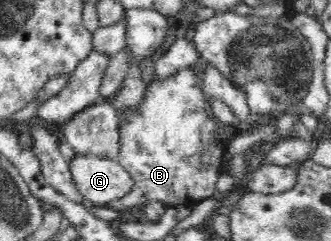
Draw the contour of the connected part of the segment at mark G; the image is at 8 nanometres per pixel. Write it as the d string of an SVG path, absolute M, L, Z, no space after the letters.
M76 154L69 161L69 170L83 199L94 206L105 207L131 193L134 186L118 160Z

